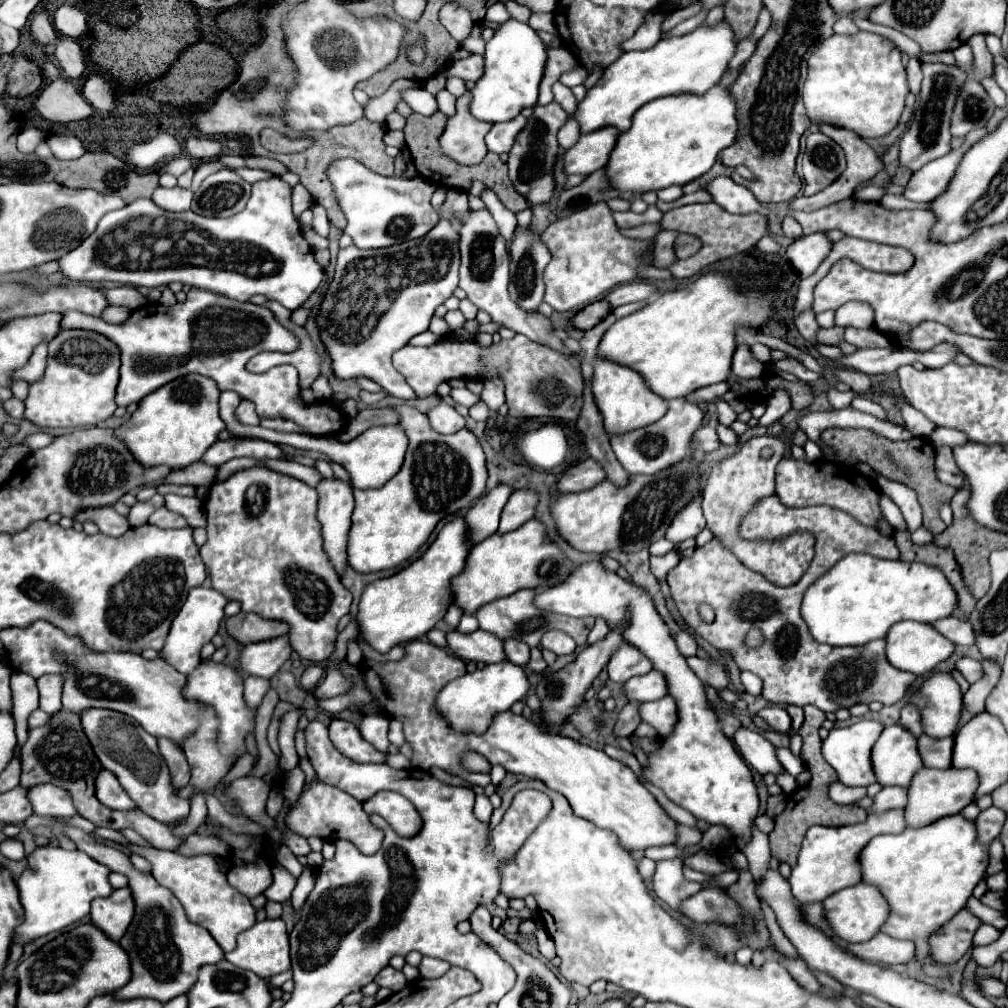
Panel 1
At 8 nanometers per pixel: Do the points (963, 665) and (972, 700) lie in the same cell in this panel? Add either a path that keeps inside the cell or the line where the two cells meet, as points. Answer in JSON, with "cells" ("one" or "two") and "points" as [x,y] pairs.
{"cells":"two","points":[[970,685],[974,684],[975,682],[978,682],[984,676],[982,661]]}

